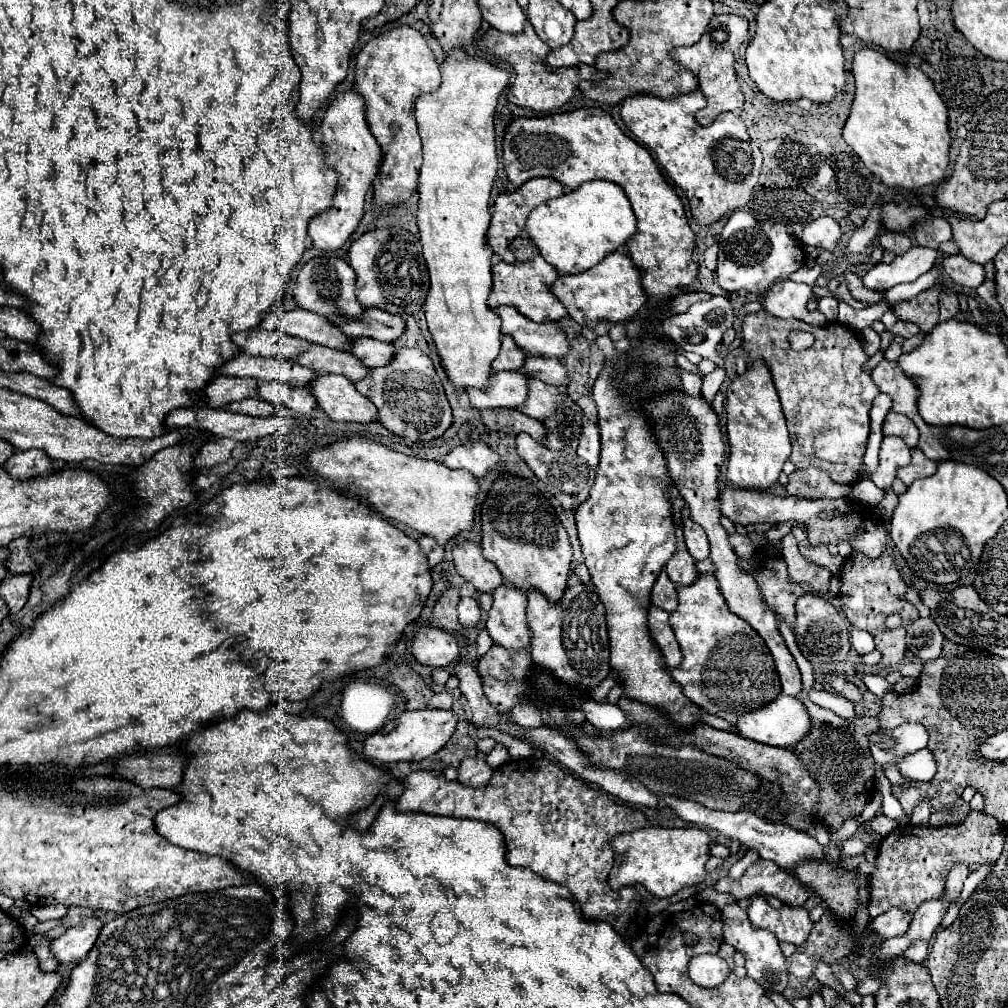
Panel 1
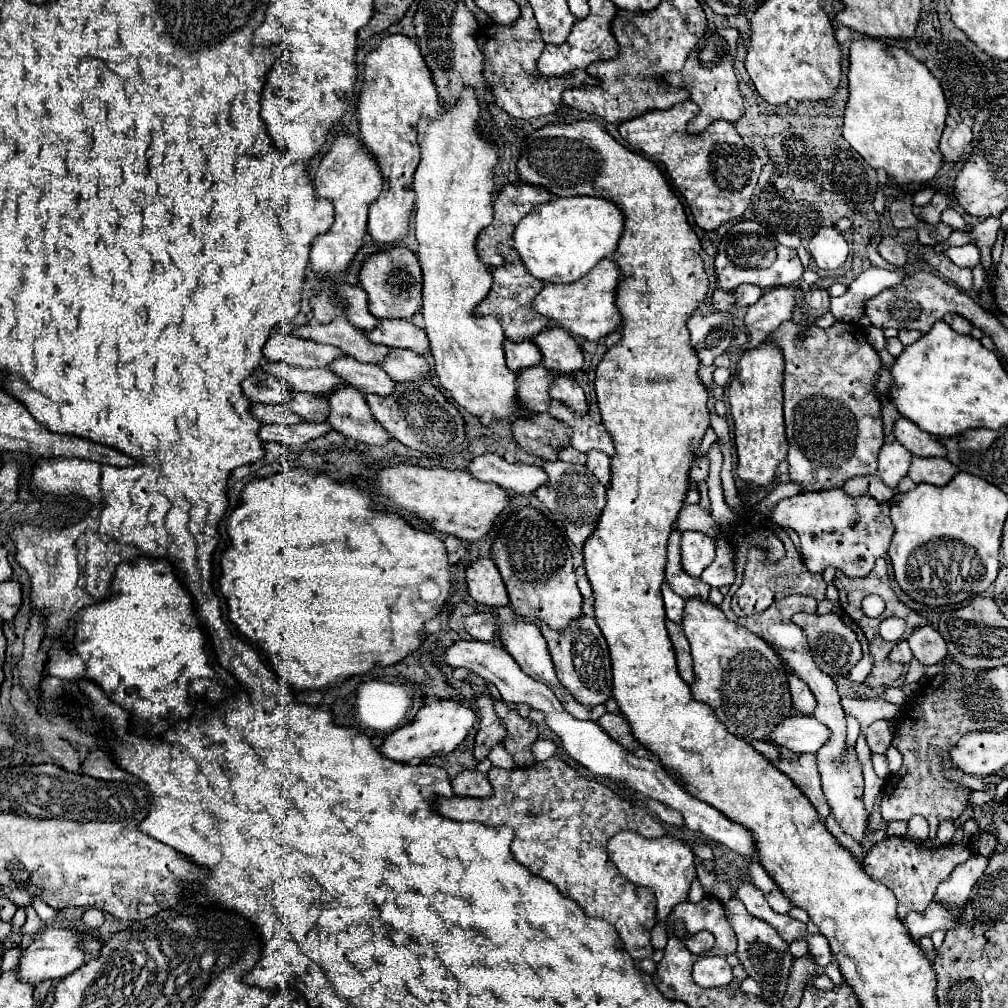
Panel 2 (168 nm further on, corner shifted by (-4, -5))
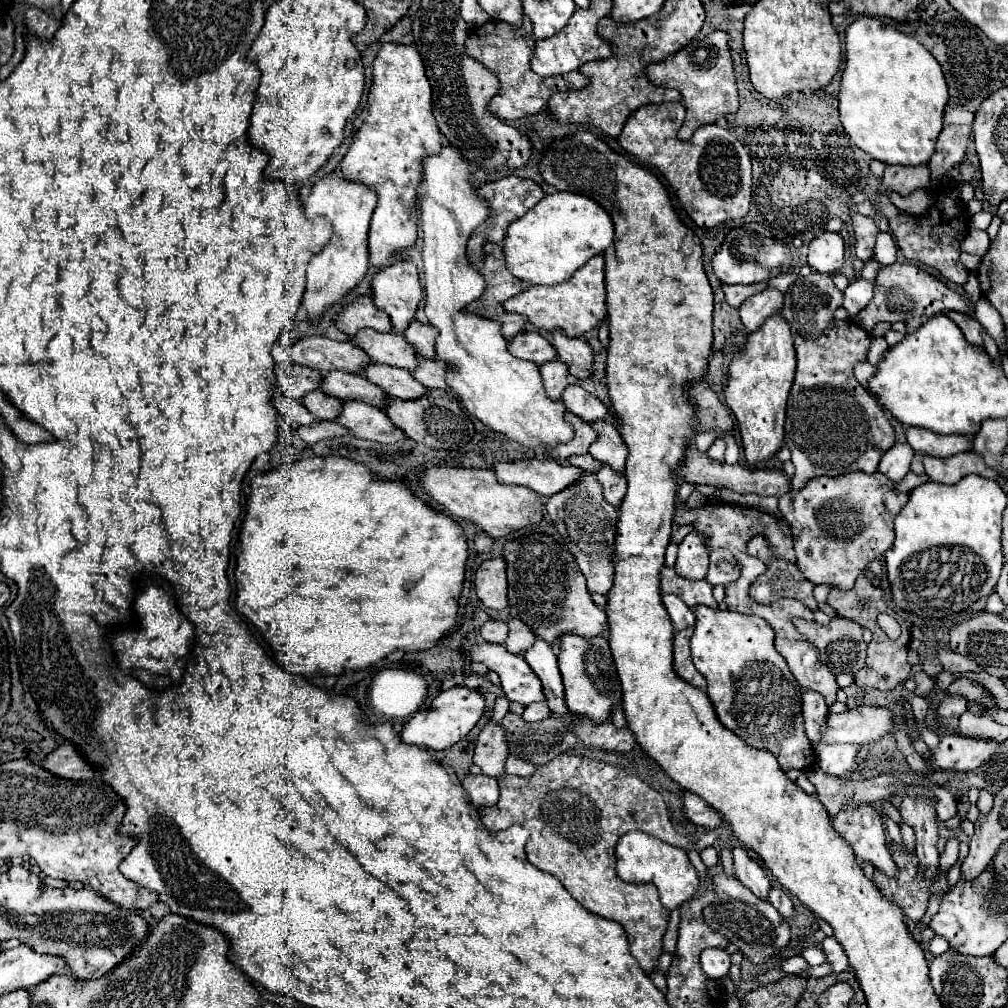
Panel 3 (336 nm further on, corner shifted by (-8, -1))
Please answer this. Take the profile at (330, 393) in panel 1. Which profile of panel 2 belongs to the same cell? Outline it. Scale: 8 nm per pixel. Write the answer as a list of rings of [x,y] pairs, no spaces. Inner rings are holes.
[[[351,386],[339,388],[327,396],[331,404],[329,424],[333,430],[357,442],[383,446],[389,442],[389,432],[373,418],[363,394]]]

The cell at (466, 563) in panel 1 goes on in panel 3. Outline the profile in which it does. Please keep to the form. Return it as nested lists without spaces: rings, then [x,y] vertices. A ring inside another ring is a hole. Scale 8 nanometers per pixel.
[[[503,558],[485,560],[477,568],[475,590],[477,590],[477,598],[487,608],[507,608],[507,578],[505,578]]]

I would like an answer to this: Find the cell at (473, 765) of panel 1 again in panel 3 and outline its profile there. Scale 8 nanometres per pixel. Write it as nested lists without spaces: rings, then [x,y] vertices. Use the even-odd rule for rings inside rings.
[[[467,774],[461,780],[461,786],[469,794],[471,802],[481,808],[481,806],[493,806],[499,800],[499,784],[497,778],[491,778],[487,774]]]

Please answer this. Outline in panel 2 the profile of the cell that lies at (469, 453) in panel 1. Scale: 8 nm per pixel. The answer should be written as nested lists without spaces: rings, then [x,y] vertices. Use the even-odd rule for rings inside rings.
[[[483,454],[475,458],[469,464],[469,472],[481,482],[495,482],[505,490],[513,490],[525,496],[547,484],[547,474],[543,474],[541,466],[521,462],[509,464],[495,454]]]

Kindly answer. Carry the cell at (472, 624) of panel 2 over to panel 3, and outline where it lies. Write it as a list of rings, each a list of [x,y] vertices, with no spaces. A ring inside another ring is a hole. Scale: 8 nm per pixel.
[[[487,620],[479,630],[479,634],[487,642],[495,642],[495,644],[503,644],[507,638],[507,632],[509,632],[509,628],[503,620]]]

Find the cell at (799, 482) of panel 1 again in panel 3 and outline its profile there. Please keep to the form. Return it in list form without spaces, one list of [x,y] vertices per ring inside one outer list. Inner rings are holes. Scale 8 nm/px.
[[[909,472],[901,482],[895,482],[895,490],[897,492],[911,492],[915,486],[919,486],[919,484],[923,484],[923,482],[927,482],[929,480],[929,476],[917,476],[917,474],[913,474],[913,472]]]

